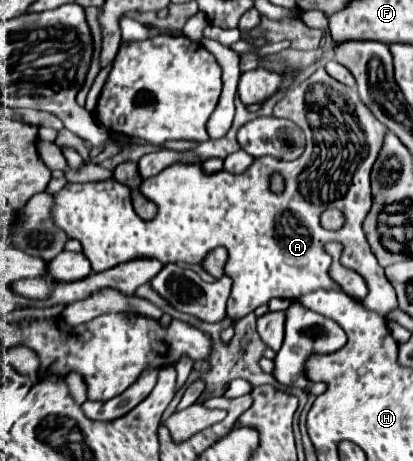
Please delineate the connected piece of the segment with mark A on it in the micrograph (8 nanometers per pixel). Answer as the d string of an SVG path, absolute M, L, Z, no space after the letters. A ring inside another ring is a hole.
M317 69L307 81L287 89L275 105L273 117L289 119L303 129L307 147L299 159L277 161L269 155L257 157L251 169L241 175L227 171L207 175L200 163L167 167L141 183L143 195L159 207L157 217L151 221L137 217L129 187L115 183L115 179L83 185L69 183L55 195L55 223L83 245L83 253L95 273L135 259L201 265L209 251L225 247L229 255L225 275L233 279L227 315L233 319L255 311L259 305L267 305L273 297L293 301L315 289L339 289L329 277L331 257L323 249L325 243L339 241L343 245L341 265L357 271L369 287L363 305L387 317L397 307L395 289L371 253L361 229L371 209L371 165L377 159L387 127L363 105L357 89L341 85L323 69ZM271 173L285 177L287 185L281 195L269 191ZM327 207L343 211L343 229L325 231L319 225L321 211Z

